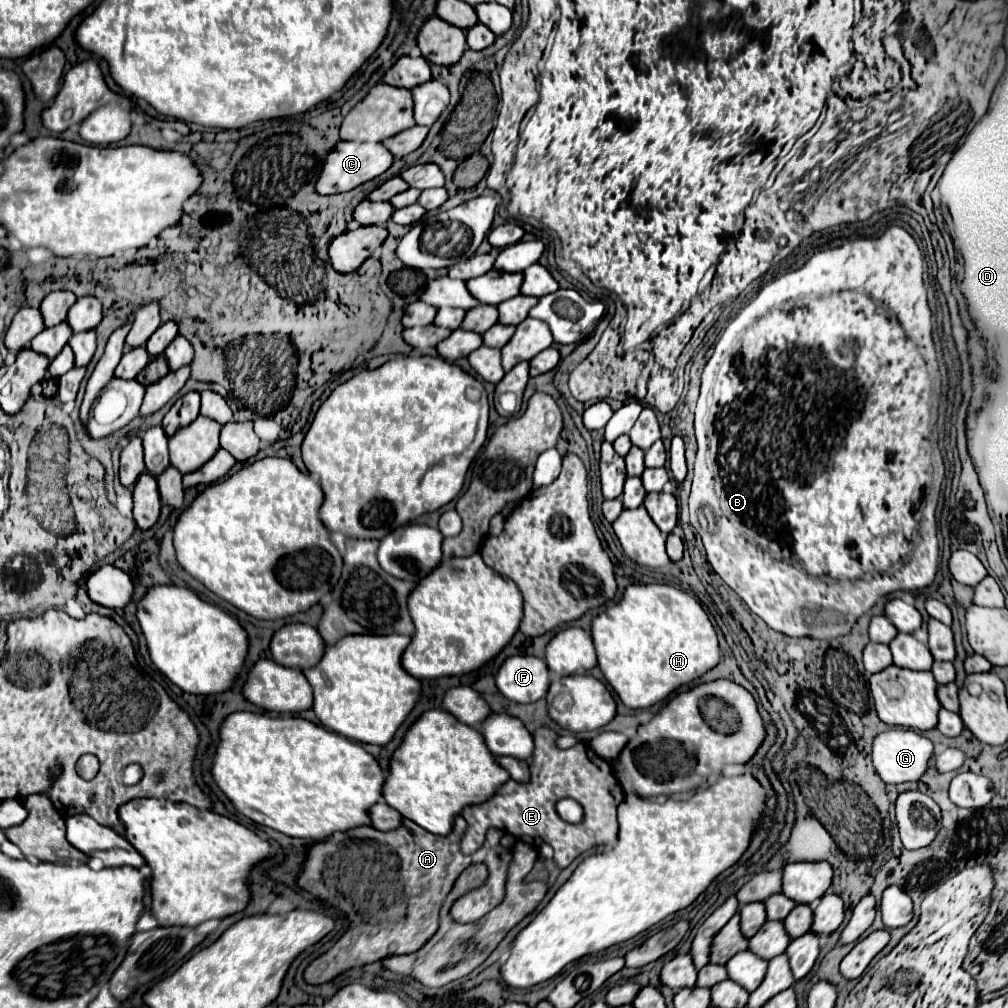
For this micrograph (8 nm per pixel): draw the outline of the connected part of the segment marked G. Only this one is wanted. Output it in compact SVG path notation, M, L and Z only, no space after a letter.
M891 729L877 735L877 739L873 741L873 767L885 783L897 785L907 781L919 781L929 769L929 761L933 759L933 753L935 747L925 735L915 733L911 729Z

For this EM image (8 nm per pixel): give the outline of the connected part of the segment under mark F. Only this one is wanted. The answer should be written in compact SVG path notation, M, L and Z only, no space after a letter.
M533 655L509 657L495 675L499 691L515 703L535 703L547 695L551 679L545 659Z

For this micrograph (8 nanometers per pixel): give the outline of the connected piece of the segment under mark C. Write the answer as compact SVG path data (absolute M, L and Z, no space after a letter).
M341 141L333 153L327 155L325 167L321 169L321 179L317 181L317 191L321 195L335 195L351 191L379 175L383 175L393 163L393 155L381 143L361 143L361 141Z

